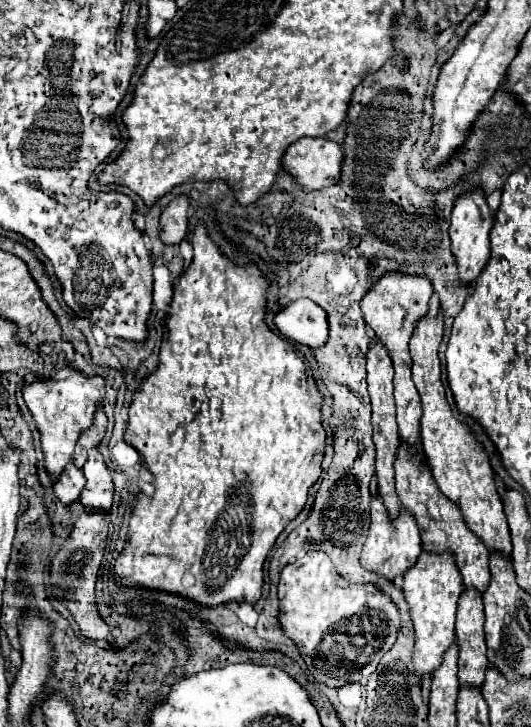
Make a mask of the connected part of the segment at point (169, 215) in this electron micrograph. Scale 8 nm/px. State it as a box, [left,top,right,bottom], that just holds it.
[159,196,189,244]

